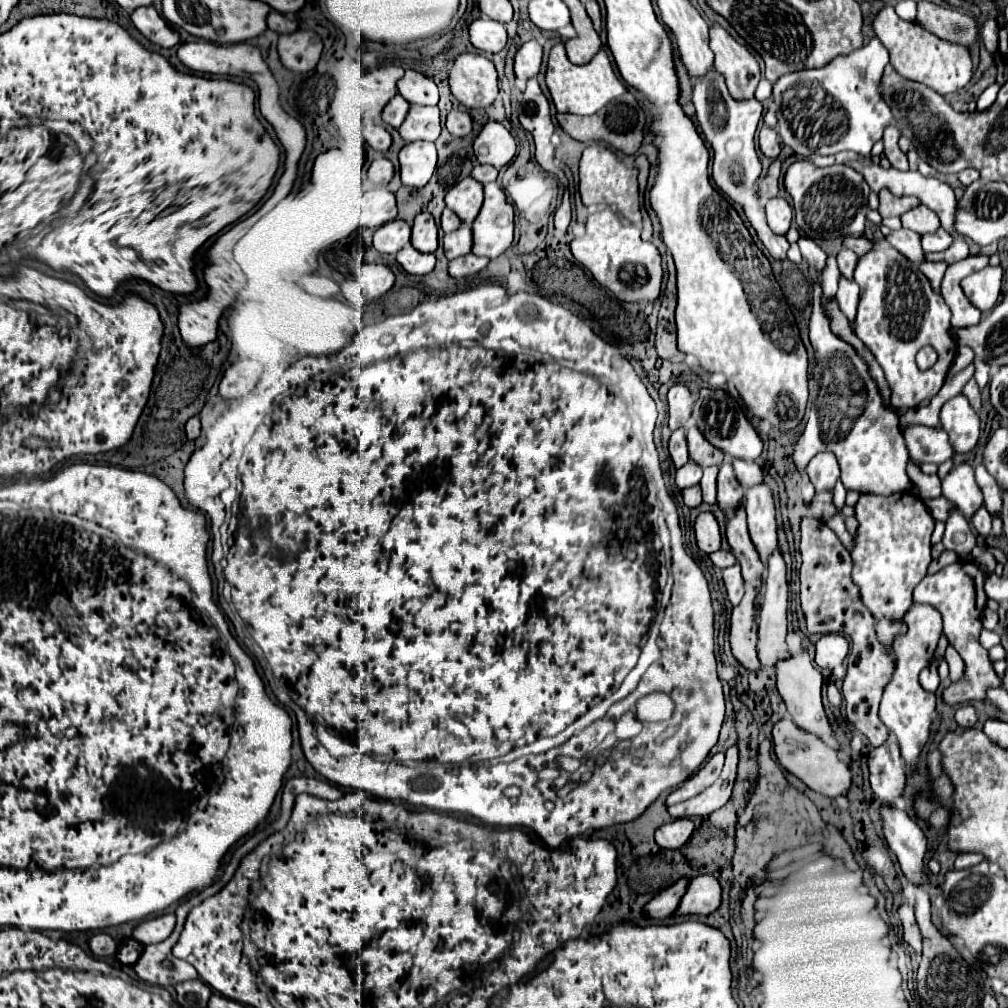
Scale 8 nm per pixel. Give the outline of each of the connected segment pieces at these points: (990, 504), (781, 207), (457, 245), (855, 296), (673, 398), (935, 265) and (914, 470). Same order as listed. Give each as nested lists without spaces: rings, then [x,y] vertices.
[[[984,464],[976,466],[976,482],[984,494],[984,506],[988,508],[988,512],[990,514],[1000,512],[1002,492],[1000,492],[1000,486],[996,484],[996,480],[988,474],[988,470],[984,470]]]
[[[776,196],[766,202],[766,216],[768,216],[768,226],[772,228],[772,232],[786,234],[790,228],[790,222],[794,218],[794,212],[792,212],[792,206],[788,204],[788,200]]]
[[[462,224],[458,230],[444,236],[444,252],[448,260],[466,256],[470,250],[472,250],[472,228],[468,224]]]
[[[840,278],[840,288],[836,292],[836,300],[840,304],[840,310],[848,316],[848,320],[854,322],[856,306],[858,306],[858,300],[860,300],[860,288],[856,286],[856,282]]]
[[[676,384],[668,392],[668,416],[670,416],[670,430],[678,430],[692,414],[692,396],[684,384]]]
[[[924,262],[924,264],[920,264],[920,272],[930,280],[932,288],[936,292],[940,292],[940,282],[944,278],[944,270],[946,268],[948,268],[946,262]]]
[[[912,462],[908,464],[908,476],[910,480],[920,488],[920,498],[938,498],[942,496],[942,488],[940,488],[940,478],[934,476],[926,476],[920,472],[918,466],[914,466]]]

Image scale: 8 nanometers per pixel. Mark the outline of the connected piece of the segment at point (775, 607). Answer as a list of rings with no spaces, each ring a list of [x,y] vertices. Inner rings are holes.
[[[776,550],[768,562],[768,574],[766,574],[766,592],[764,592],[764,602],[762,602],[762,612],[758,618],[758,660],[762,666],[776,668],[776,662],[790,658],[790,650],[786,644],[786,610],[788,610],[788,582],[786,582],[786,564]]]

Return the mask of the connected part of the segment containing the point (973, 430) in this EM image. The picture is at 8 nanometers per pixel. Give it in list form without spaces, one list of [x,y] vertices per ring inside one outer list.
[[[964,394],[950,398],[940,410],[940,424],[950,436],[952,448],[960,454],[970,452],[980,436],[980,418]]]

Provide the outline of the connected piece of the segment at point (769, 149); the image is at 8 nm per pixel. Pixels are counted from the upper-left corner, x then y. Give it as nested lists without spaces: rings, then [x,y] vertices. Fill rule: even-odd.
[[[762,126],[760,130],[760,150],[764,156],[770,156],[770,158],[778,158],[780,154],[780,140],[778,140],[778,132],[770,126]]]

